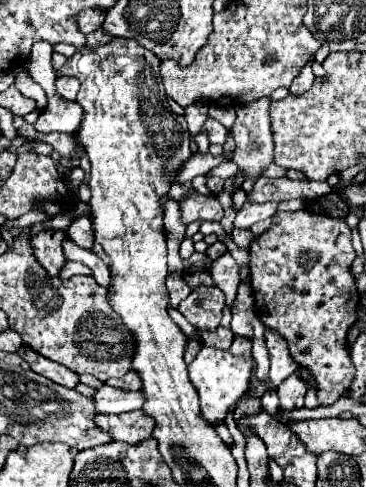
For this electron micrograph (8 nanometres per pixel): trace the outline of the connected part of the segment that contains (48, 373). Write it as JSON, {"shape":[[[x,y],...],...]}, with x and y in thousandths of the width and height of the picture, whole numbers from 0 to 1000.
{"shape":[[[60,710],[60,715],[49,719],[49,727],[60,731],[60,739],[71,739],[71,743],[82,747],[82,756],[87,756],[93,764],[126,772],[131,780],[148,780],[148,784],[158,784],[158,789],[169,789],[169,793],[186,793],[186,797],[208,797],[208,789],[219,784],[208,764],[197,764],[197,760],[186,760],[180,752],[153,747],[153,743],[142,743],[142,739],[109,731],[109,727],[98,727],[98,723],[93,723],[87,715],[77,715],[77,710]]]}

